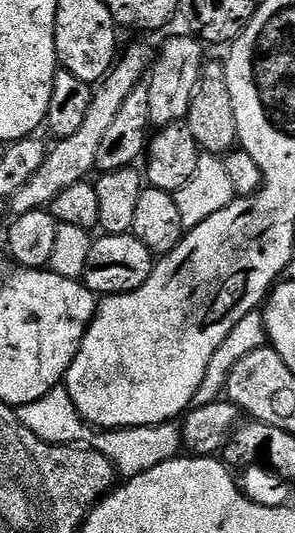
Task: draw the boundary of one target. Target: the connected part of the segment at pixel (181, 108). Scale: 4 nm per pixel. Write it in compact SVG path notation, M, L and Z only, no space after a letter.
M197 36L170 37L157 50L156 60L148 74L148 103L150 104L150 124L165 127L185 122L194 92L202 81L202 68L206 65L207 46Z

